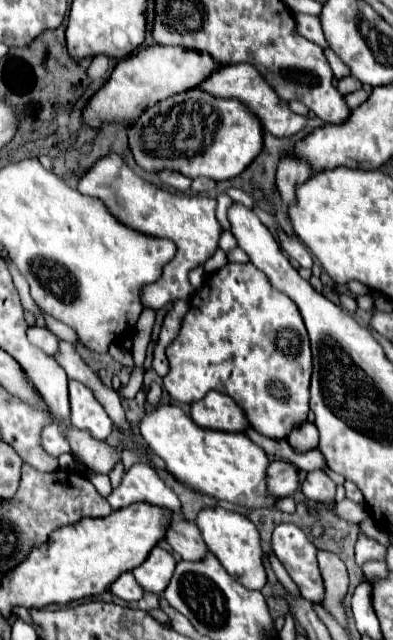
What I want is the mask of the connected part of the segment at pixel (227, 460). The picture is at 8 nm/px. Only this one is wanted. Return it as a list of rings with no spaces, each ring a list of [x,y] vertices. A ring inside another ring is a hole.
[[[159,404],[139,422],[139,432],[149,448],[165,460],[167,470],[193,490],[227,500],[243,508],[273,508],[277,498],[267,492],[267,454],[245,434],[199,428],[191,416],[175,404]]]

